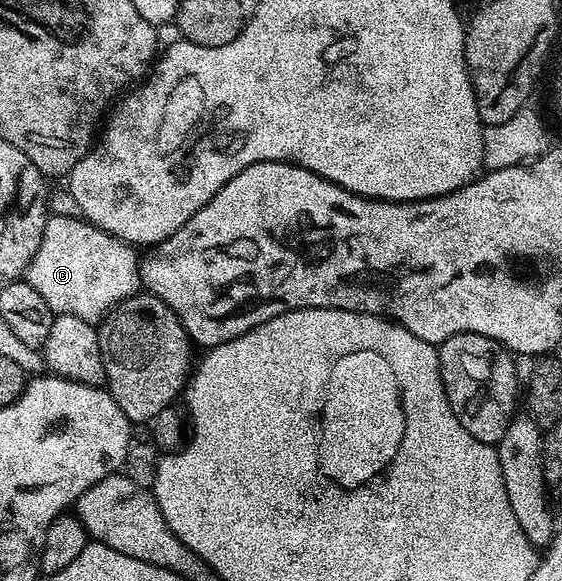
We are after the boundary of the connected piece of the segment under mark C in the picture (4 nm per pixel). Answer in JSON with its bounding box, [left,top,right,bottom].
[25,215,141,324]

